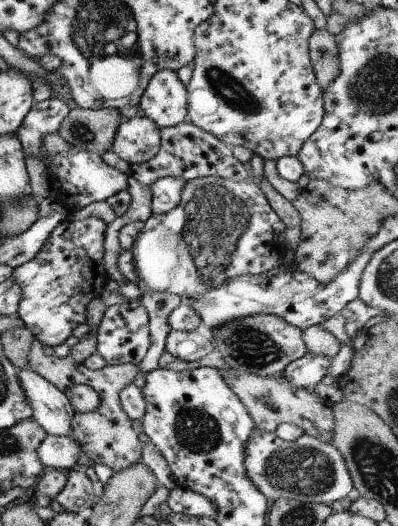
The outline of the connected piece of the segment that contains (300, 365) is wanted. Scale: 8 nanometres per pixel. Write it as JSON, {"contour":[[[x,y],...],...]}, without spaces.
{"contour":[[[308,352],[287,366],[284,376],[295,388],[313,389],[328,374],[330,360]]]}

